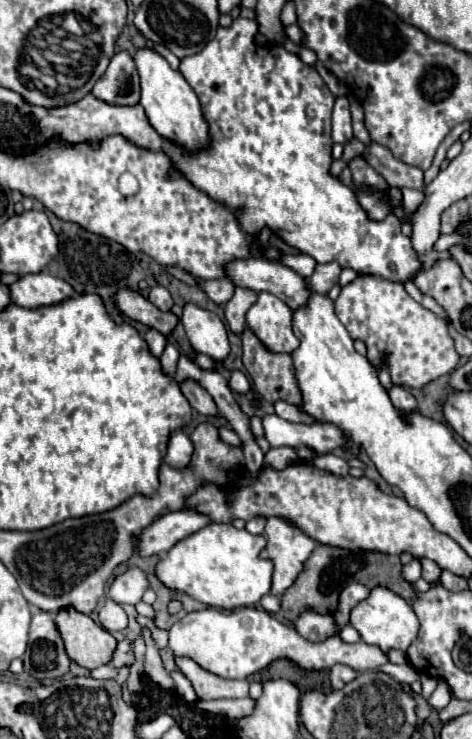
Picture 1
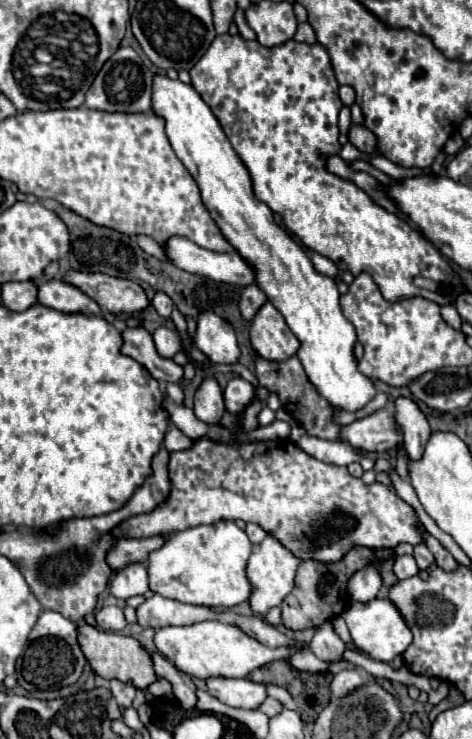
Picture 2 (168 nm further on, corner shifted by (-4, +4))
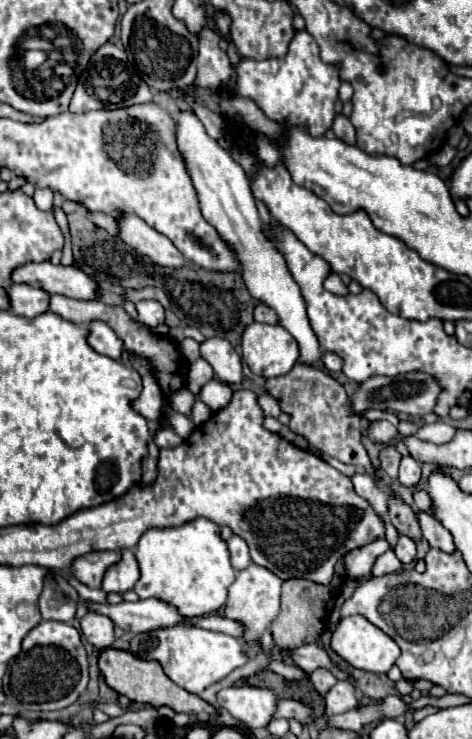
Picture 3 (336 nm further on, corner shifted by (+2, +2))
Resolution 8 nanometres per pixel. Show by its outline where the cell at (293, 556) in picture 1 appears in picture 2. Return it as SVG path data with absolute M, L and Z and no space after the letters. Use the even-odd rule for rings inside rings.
M265 537L265 541L253 549L253 553L247 561L247 579L251 583L249 607L255 615L265 617L271 607L281 605L281 601L293 589L293 579L295 579L297 567L299 567L299 559L291 557L291 553L287 553L287 549L283 549L283 545L279 545L279 541L275 541L273 537Z

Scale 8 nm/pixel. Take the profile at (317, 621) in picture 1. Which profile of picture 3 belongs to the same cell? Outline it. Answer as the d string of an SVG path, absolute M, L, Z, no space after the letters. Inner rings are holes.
M325 669L313 671L313 673L309 675L309 679L311 679L311 683L315 685L315 689L317 689L321 695L325 695L325 693L339 681L331 671L325 671Z

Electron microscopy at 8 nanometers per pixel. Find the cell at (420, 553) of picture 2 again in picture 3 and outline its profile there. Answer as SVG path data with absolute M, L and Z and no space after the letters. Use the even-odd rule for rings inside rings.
M399 535L399 543L395 547L395 555L399 557L401 563L409 565L415 561L415 555L417 555L417 549L415 549L415 541L411 541L409 537L405 535Z

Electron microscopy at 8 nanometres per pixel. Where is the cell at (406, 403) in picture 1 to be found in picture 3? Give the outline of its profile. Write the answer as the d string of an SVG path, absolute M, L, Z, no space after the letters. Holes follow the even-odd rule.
M403 455L399 467L399 483L405 487L415 487L421 479L421 465L413 455Z

